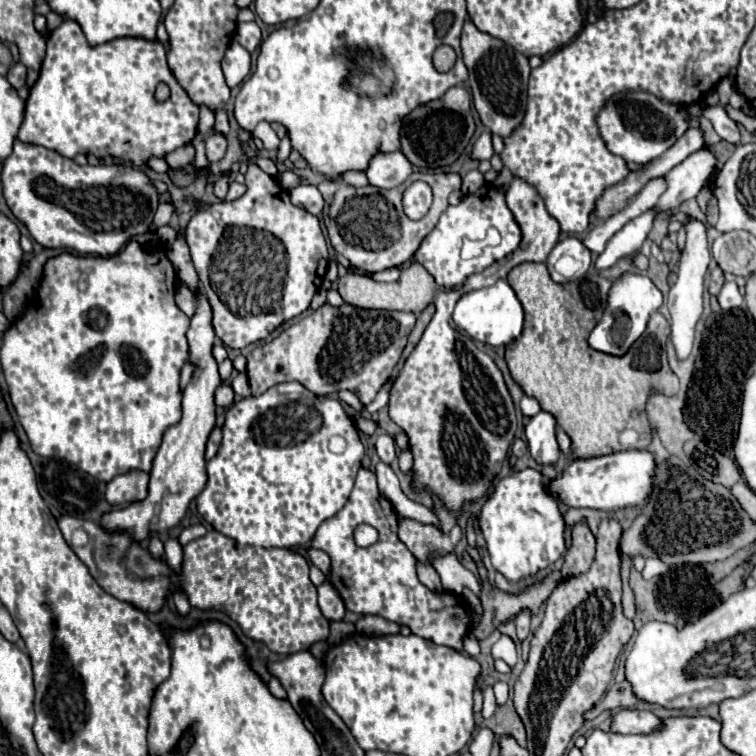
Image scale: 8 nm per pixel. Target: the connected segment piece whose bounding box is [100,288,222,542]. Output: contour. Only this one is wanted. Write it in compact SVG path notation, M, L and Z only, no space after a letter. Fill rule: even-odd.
M196 288L194 304L196 304L196 312L190 318L190 328L186 332L186 338L190 344L188 360L194 364L194 374L182 396L182 412L184 412L182 420L176 426L170 426L164 434L162 446L154 458L154 466L150 472L148 498L142 502L132 502L128 508L116 508L100 520L100 524L106 530L114 530L114 528L126 530L138 542L144 540L150 532L166 532L174 528L184 518L190 500L194 500L206 486L204 448L216 424L214 390L222 384L222 380L218 374L218 364L212 356L212 346L216 338L214 328L212 328L212 306L208 304L208 298L204 296L202 288Z

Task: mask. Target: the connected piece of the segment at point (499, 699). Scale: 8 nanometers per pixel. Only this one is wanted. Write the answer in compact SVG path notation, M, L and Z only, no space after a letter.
M499 681L494 684L494 694L496 694L496 704L502 706L504 702L507 702L510 694L509 685L504 681Z

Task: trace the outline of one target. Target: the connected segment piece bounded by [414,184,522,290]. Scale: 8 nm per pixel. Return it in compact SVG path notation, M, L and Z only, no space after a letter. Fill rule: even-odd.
M484 184L474 194L466 194L460 204L448 206L434 230L422 240L414 258L434 276L438 286L452 290L462 286L468 276L512 254L520 246L520 240L522 232L506 206L504 192L492 184Z

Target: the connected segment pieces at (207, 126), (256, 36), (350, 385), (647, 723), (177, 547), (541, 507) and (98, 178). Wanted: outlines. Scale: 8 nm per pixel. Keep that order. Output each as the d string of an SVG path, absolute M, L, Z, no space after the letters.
M200 108L200 124L198 124L198 130L202 134L210 134L212 126L214 126L214 110Z
M238 22L234 40L238 44L242 44L248 52L254 52L262 42L262 34L260 34L258 24L256 22Z
M322 304L272 342L260 344L246 354L252 394L260 396L274 384L296 380L316 396L330 396L346 388L368 406L398 364L414 324L416 314L412 312L362 310L350 304L334 308Z
M620 710L612 722L612 732L620 734L652 734L664 728L664 720L650 710Z
M168 538L164 542L164 548L166 548L166 554L164 554L166 562L170 564L172 570L178 572L180 564L182 564L182 544L178 542L178 538Z
M534 468L516 470L498 480L494 492L486 498L478 514L478 528L486 540L494 570L500 572L508 582L520 582L536 576L566 552L564 516L556 498L548 494L542 474Z
M18 138L14 140L12 154L4 160L2 166L2 186L4 198L12 214L26 224L30 236L44 248L64 248L78 254L94 256L114 256L126 242L134 236L146 234L154 220L156 208L160 204L160 194L148 174L130 164L98 164L98 166L80 166L70 158L60 156L44 146L24 144Z

